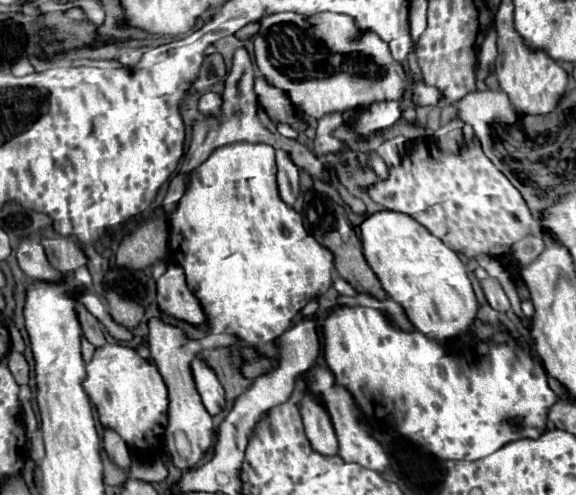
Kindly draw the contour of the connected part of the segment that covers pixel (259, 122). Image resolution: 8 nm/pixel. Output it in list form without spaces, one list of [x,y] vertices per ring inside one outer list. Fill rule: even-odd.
[[[238,49],[234,53],[234,65],[232,65],[232,71],[230,75],[226,77],[226,89],[222,93],[222,99],[224,99],[224,105],[222,105],[222,115],[218,119],[214,117],[206,117],[204,121],[200,123],[194,123],[194,135],[192,135],[192,143],[190,143],[190,149],[188,153],[184,155],[184,161],[182,161],[182,167],[178,171],[176,177],[170,179],[170,187],[168,187],[168,193],[162,201],[162,209],[164,209],[164,215],[168,217],[180,197],[184,195],[186,187],[188,187],[188,181],[190,181],[190,173],[200,165],[204,163],[204,159],[208,159],[208,155],[212,155],[212,151],[216,147],[222,147],[222,145],[228,145],[228,143],[236,143],[236,141],[250,141],[250,143],[262,143],[262,125],[274,125],[266,111],[260,107],[258,99],[256,99],[256,93],[252,91],[254,87],[254,71],[252,71],[252,61],[250,61],[250,55],[246,53],[246,49]]]

